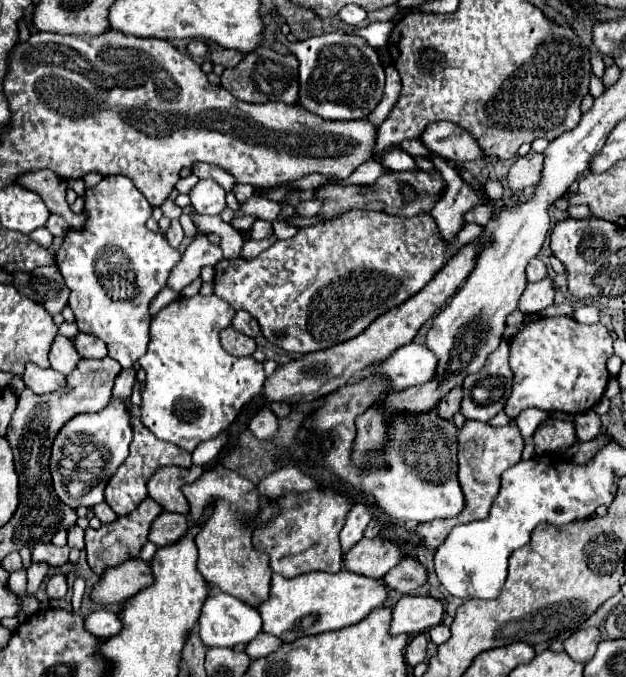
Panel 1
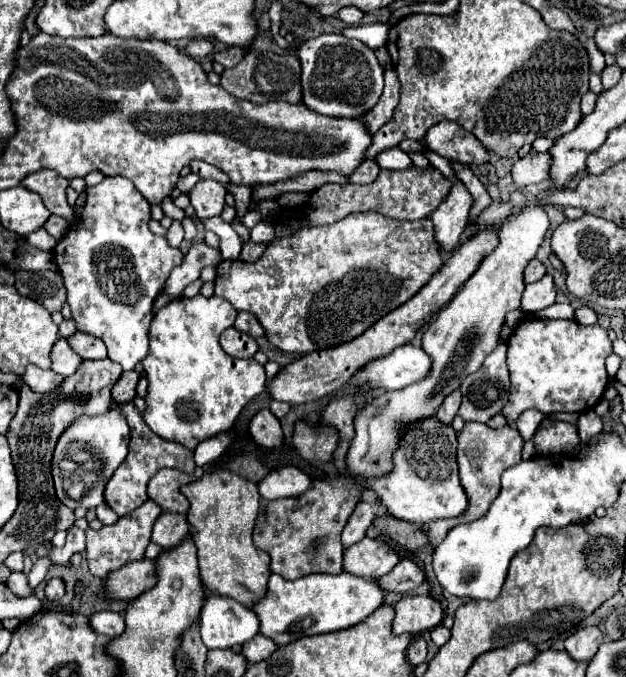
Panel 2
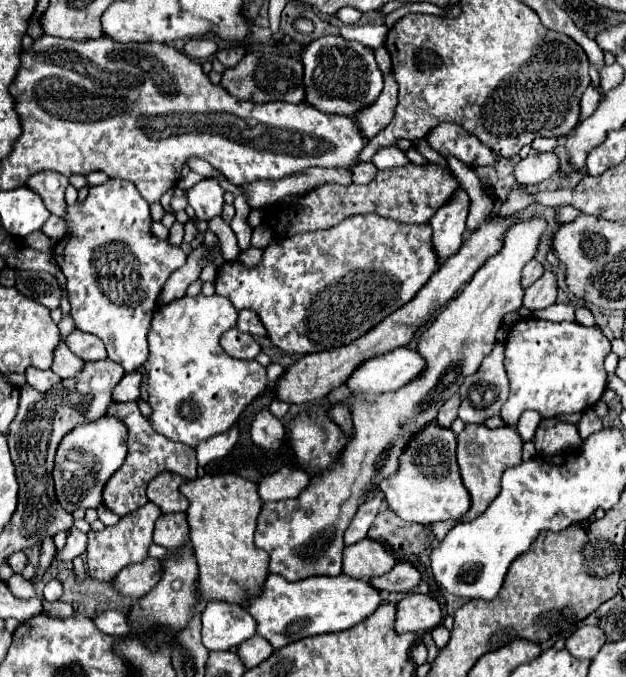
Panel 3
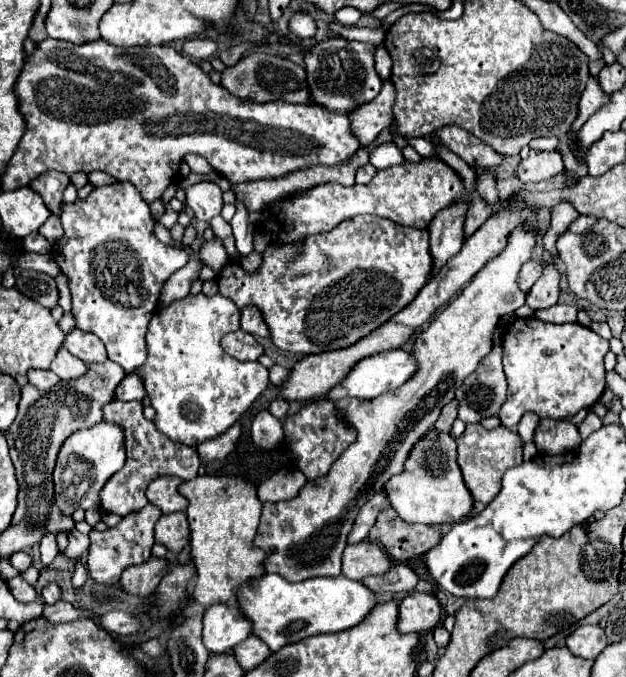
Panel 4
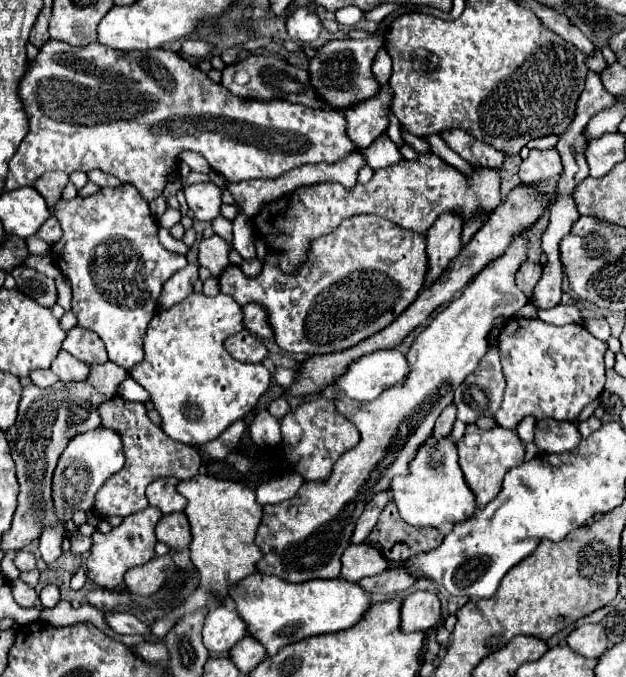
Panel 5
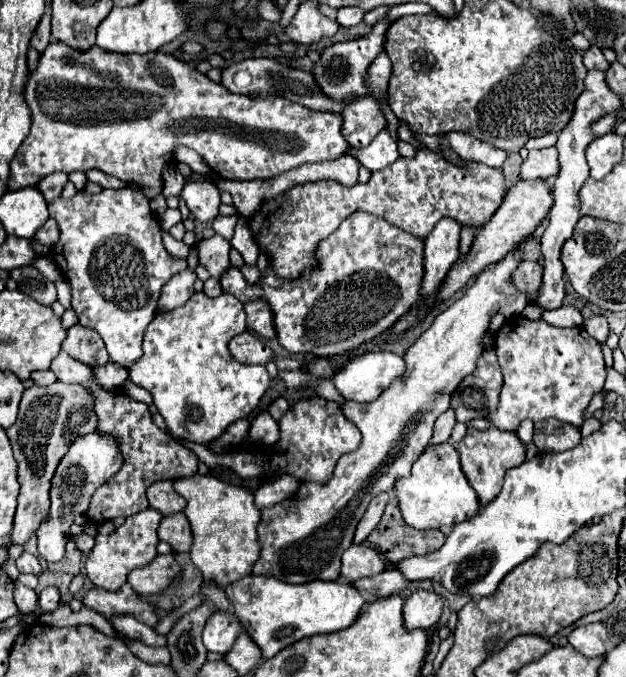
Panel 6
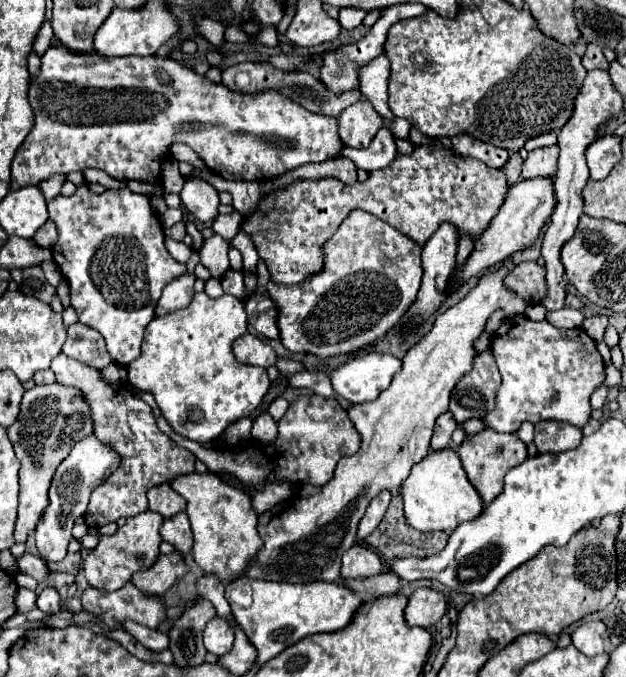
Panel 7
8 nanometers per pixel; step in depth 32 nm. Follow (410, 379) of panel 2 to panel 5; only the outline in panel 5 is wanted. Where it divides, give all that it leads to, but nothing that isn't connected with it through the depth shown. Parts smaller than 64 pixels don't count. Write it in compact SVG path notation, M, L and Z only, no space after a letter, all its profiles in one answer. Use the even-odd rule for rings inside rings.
M380 350L360 360L352 362L348 374L340 376L336 386L346 392L346 396L368 402L380 396L384 390L402 384L410 372L406 354L398 350Z

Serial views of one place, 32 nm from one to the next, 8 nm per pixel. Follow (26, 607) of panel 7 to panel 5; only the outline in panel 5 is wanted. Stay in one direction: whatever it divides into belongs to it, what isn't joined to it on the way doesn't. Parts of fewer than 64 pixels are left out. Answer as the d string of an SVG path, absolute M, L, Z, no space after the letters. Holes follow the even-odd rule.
M20 578L12 580L12 592L14 592L14 600L20 602L20 606L32 606L38 604L38 594L34 592L34 588L30 588L26 582L22 582Z

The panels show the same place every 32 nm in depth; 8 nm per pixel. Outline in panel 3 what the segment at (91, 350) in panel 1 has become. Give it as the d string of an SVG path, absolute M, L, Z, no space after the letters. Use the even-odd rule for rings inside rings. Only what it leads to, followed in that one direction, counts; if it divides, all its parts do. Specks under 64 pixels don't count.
M74 330L70 336L64 338L68 348L80 356L84 362L92 362L92 360L104 360L106 358L106 348L104 342L98 340L98 336Z

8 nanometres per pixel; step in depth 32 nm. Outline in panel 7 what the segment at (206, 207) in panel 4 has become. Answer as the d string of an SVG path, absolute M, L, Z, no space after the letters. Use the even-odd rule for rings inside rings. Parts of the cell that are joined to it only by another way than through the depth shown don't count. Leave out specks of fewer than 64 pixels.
M188 178L180 192L180 198L188 212L200 222L210 222L218 214L218 190L202 178Z

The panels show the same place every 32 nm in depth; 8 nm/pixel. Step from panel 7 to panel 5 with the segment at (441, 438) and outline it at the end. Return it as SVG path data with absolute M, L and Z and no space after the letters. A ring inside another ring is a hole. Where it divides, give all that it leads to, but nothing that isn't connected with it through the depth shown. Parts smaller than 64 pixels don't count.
M452 402L450 406L444 408L444 412L438 416L436 426L434 426L434 436L448 436L452 430L452 424L456 420L456 404Z

